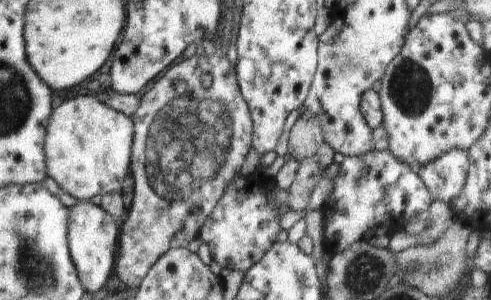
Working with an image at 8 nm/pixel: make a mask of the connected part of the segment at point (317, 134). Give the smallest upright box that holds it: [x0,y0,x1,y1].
[288,111,323,162]

